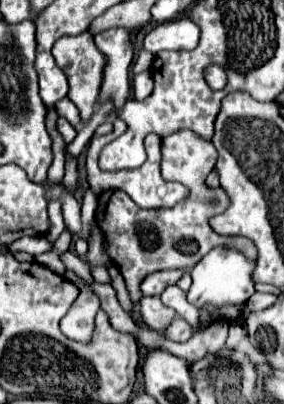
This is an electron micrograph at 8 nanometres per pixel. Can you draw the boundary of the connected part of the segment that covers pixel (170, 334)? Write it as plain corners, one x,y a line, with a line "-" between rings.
176,317
164,331
162,331
162,337
164,339
170,339
170,341
178,341
178,343
182,343
182,341
188,341
190,337
192,337
192,327
184,321
184,319
180,319
180,317

